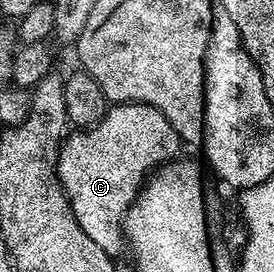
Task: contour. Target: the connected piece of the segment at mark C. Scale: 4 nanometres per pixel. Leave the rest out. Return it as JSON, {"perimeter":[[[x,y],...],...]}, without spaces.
{"perimeter":[[[117,103],[105,110],[96,126],[73,130],[61,142],[56,158],[56,172],[70,201],[70,209],[74,209],[74,221],[78,221],[86,237],[90,237],[90,241],[96,242],[100,248],[106,249],[108,255],[123,256],[126,251],[124,214],[140,194],[148,176],[153,174],[157,167],[173,162],[181,154],[180,147],[182,148],[182,140],[174,125],[166,121],[162,112],[145,103]]]}

